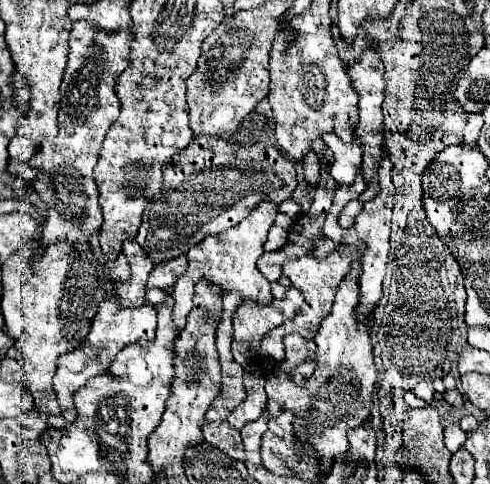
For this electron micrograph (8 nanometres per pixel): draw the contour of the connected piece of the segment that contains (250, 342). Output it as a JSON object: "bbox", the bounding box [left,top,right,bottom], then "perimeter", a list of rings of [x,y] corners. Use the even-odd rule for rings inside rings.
{"bbox":[232,297,302,366],"perimeter":[[[287,297],[285,300],[272,300],[266,306],[260,306],[254,300],[242,302],[232,316],[232,354],[238,364],[246,366],[248,362],[252,362],[258,356],[262,336],[272,328],[288,322],[300,306],[302,300],[287,300]]]}

